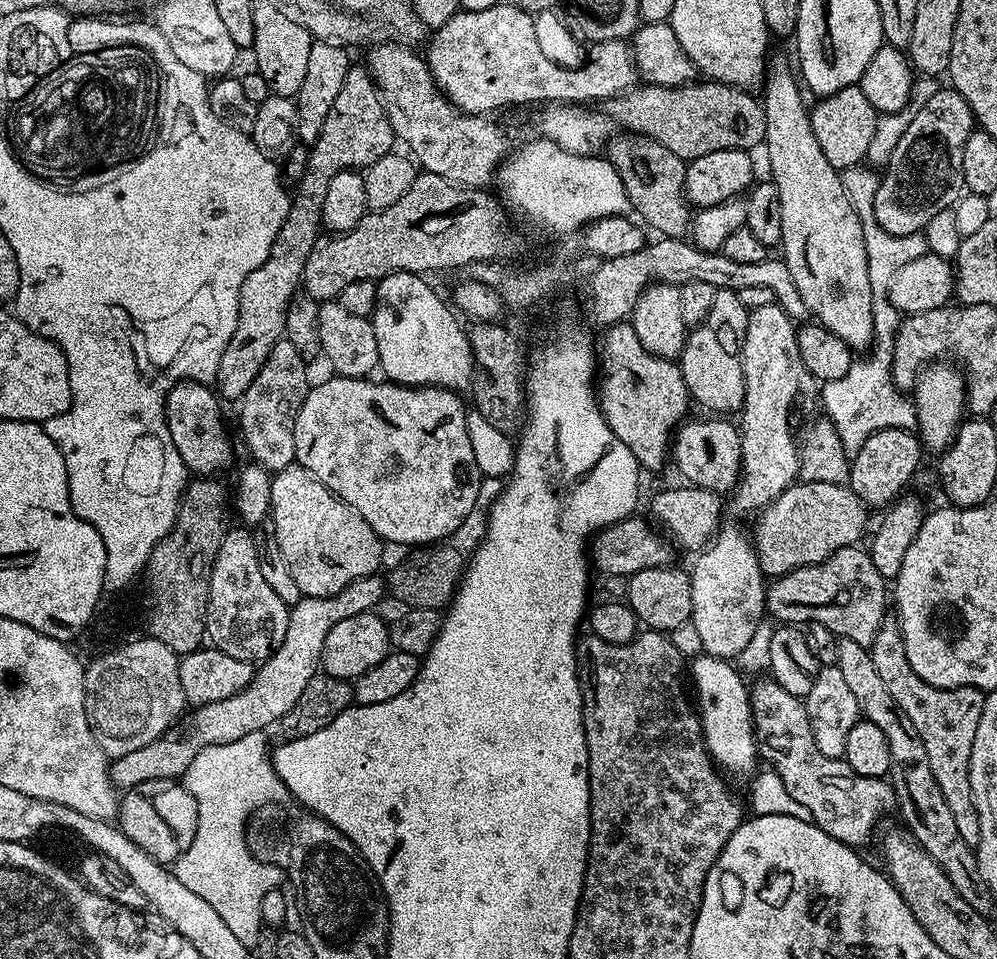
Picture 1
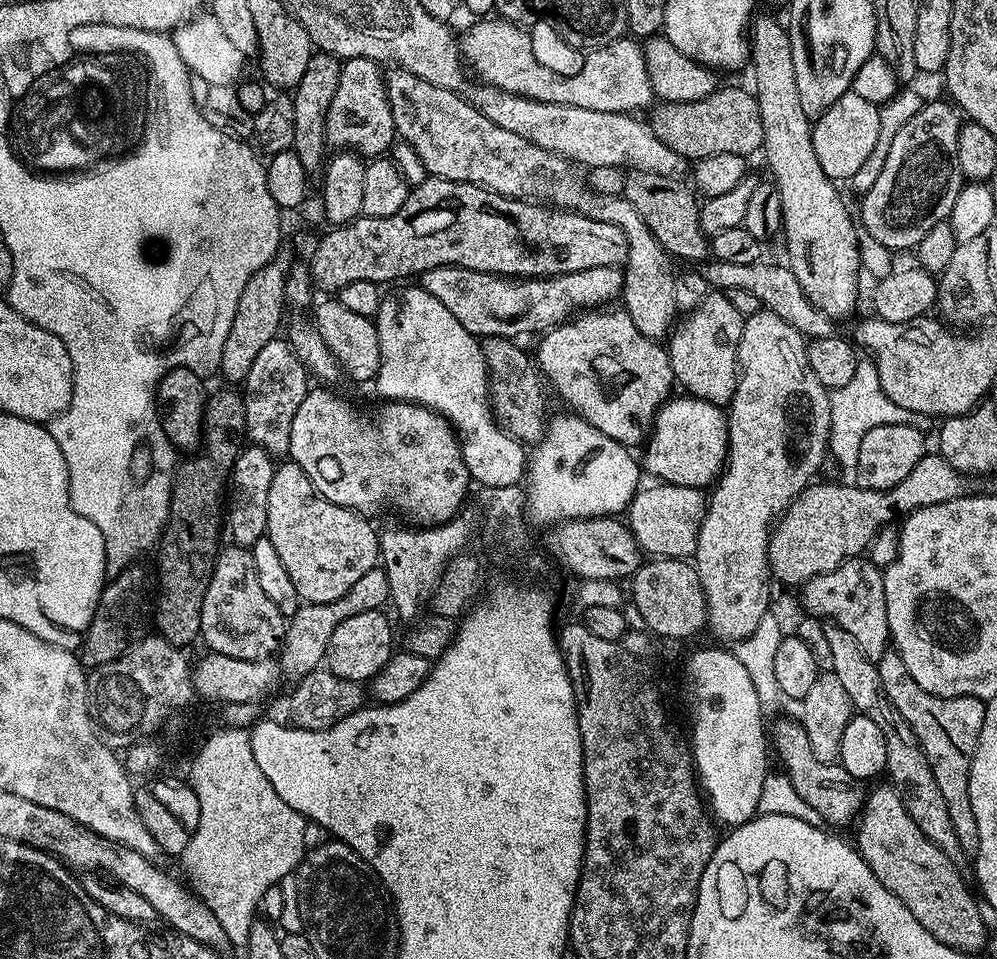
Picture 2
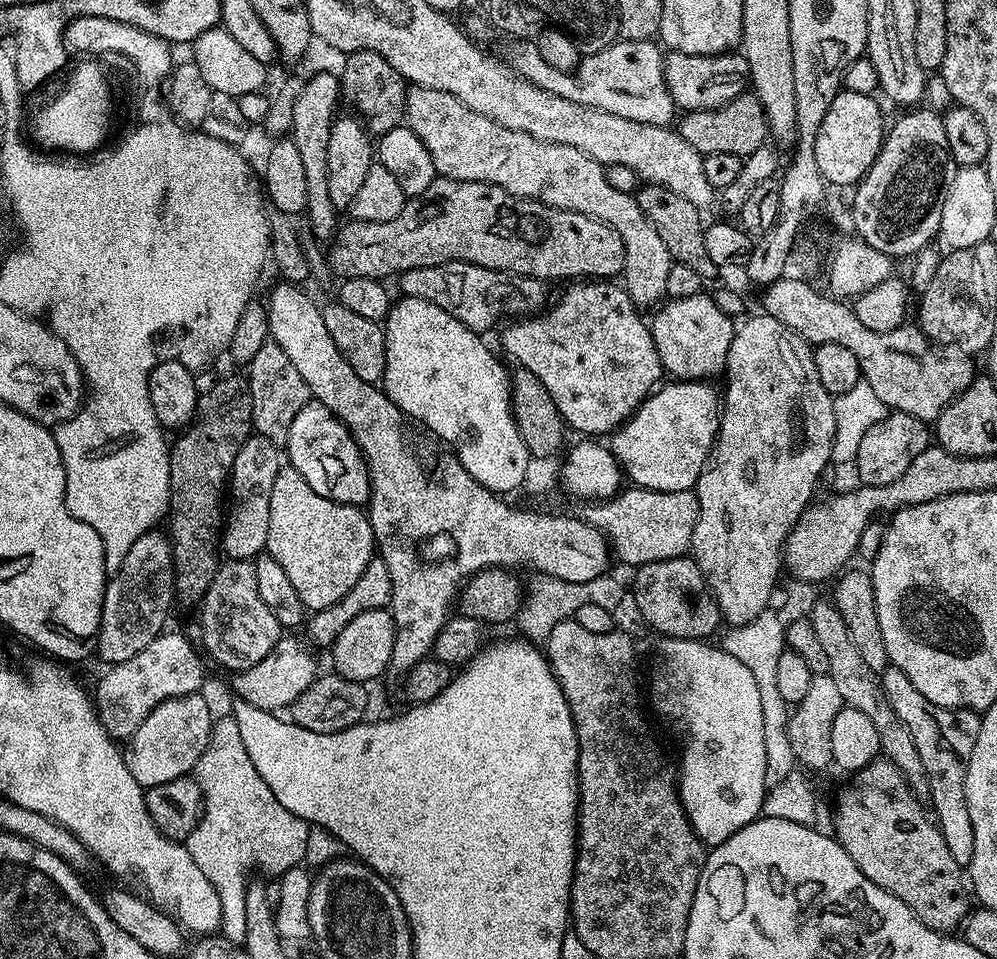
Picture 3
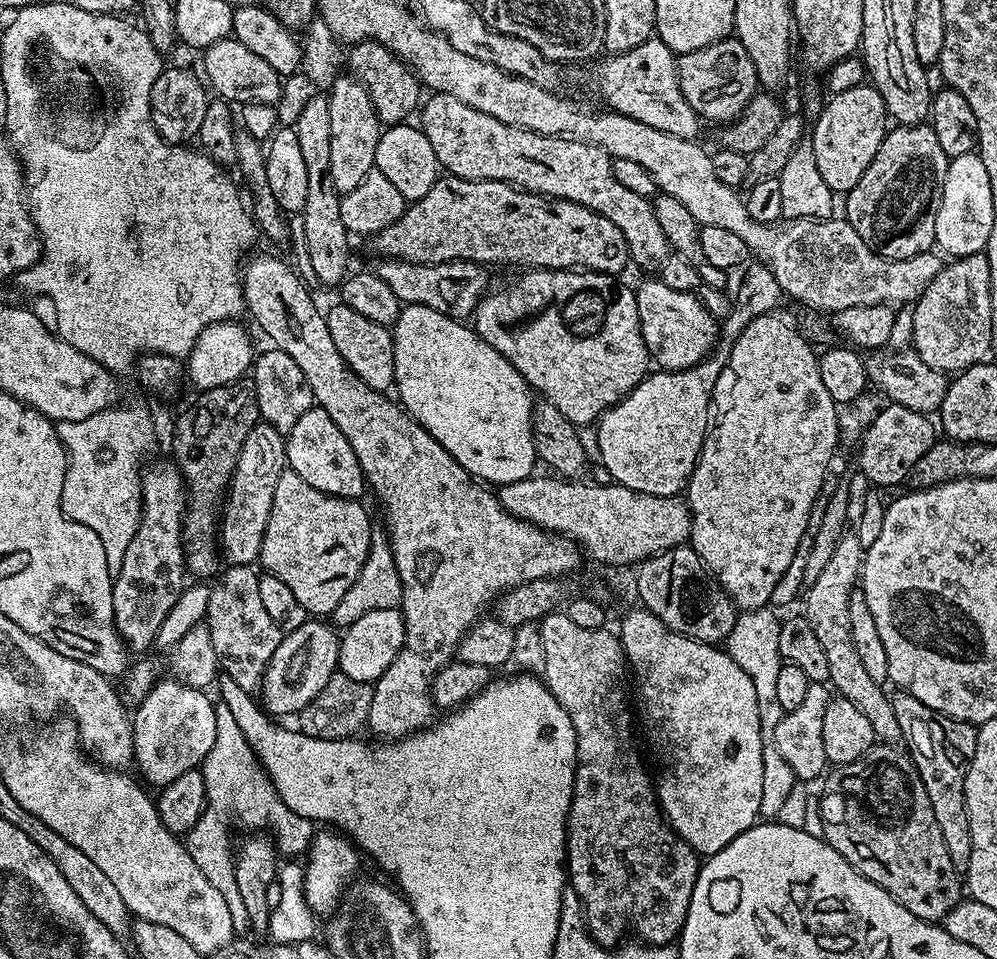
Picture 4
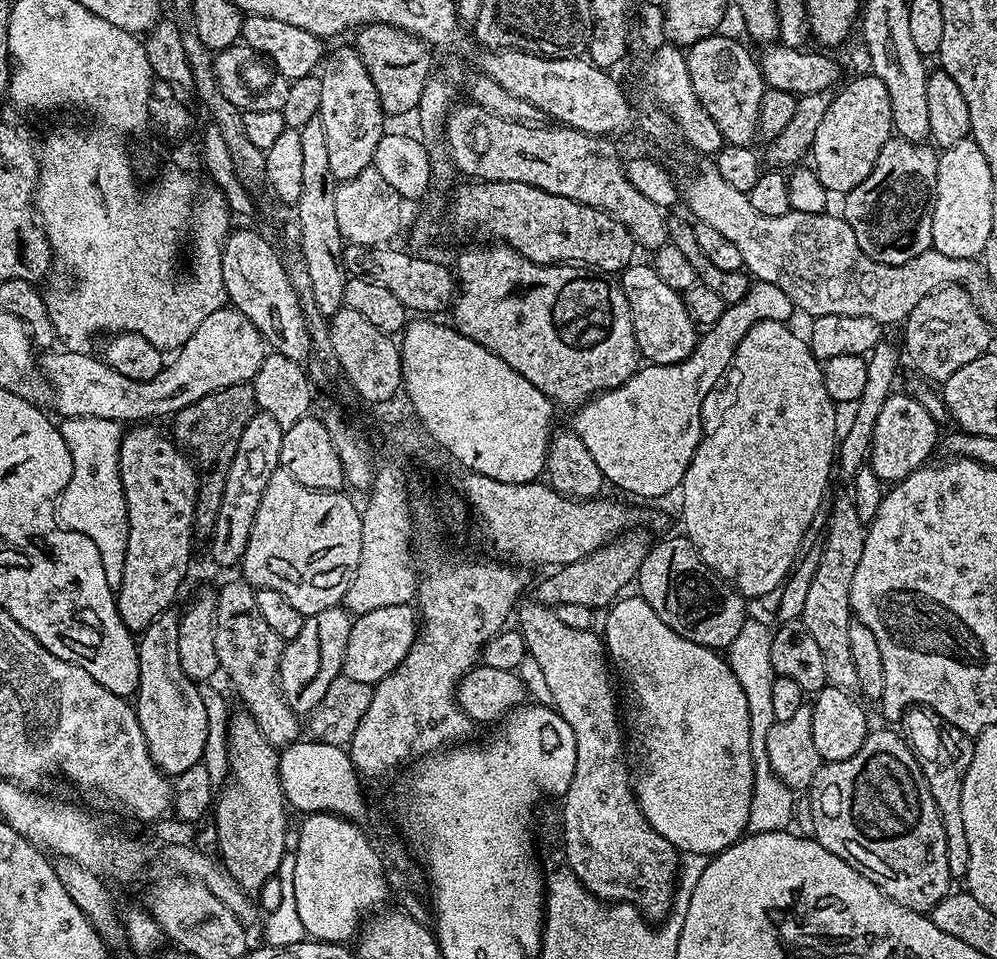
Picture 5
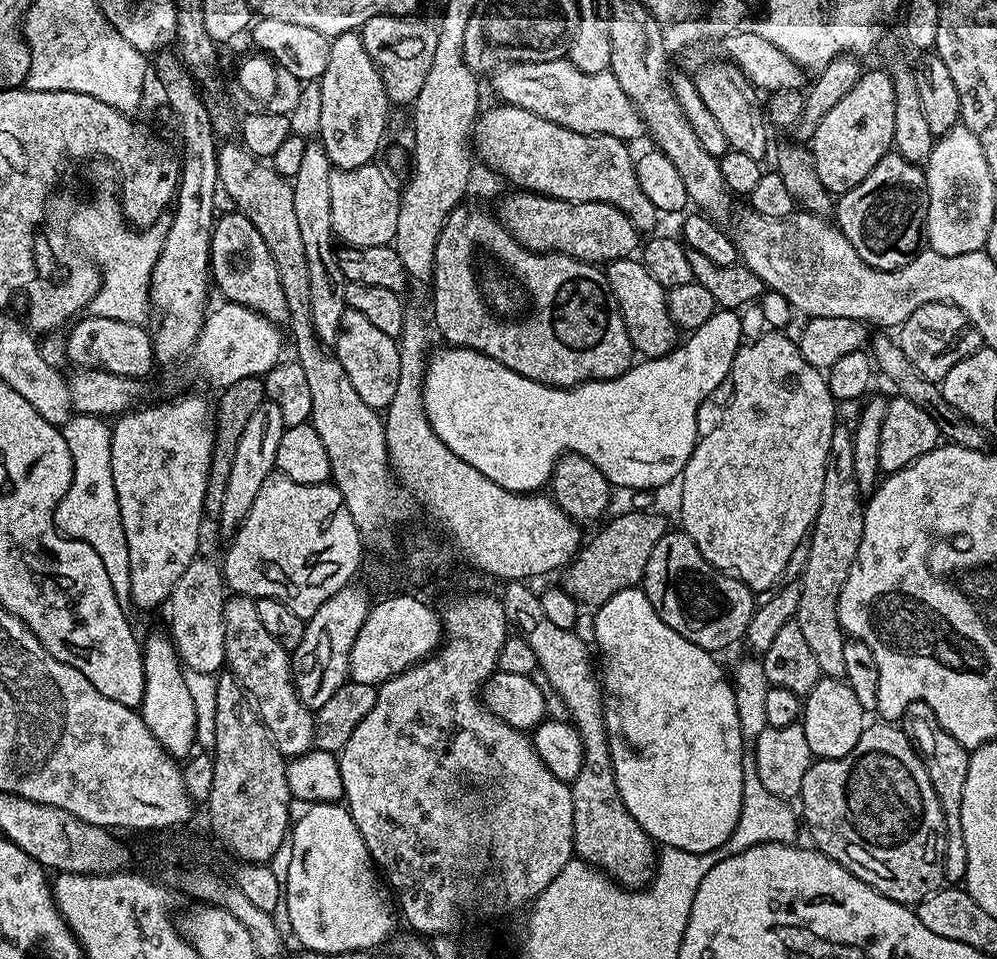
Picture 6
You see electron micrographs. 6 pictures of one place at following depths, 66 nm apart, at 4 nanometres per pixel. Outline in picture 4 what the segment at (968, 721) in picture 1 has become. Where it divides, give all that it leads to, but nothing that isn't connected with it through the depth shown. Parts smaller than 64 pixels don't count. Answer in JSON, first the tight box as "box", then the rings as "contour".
{"box":[891,690,977,873],"contour":[[[900,690],[895,694],[897,696],[891,697],[894,718],[898,718],[898,726],[902,726],[903,743],[916,764],[922,786],[926,786],[934,818],[942,830],[946,850],[950,850],[950,862],[954,862],[957,872],[967,873],[972,843],[970,818],[966,814],[966,774],[974,758],[977,725],[955,720],[938,710],[930,710],[930,706],[918,702],[918,698],[914,698],[909,692]]]}

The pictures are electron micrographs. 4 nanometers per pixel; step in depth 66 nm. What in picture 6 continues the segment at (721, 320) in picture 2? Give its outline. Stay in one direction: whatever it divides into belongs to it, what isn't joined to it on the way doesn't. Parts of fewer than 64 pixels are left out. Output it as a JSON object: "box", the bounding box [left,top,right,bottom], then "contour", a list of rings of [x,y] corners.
{"box":[606,258,678,358],"contour":[[[629,258],[607,265],[606,275],[608,288],[620,307],[622,322],[626,322],[626,334],[630,334],[633,349],[644,358],[664,356],[671,352],[678,343],[678,329],[668,313],[666,290],[654,282],[650,270],[646,270],[639,259]]]}

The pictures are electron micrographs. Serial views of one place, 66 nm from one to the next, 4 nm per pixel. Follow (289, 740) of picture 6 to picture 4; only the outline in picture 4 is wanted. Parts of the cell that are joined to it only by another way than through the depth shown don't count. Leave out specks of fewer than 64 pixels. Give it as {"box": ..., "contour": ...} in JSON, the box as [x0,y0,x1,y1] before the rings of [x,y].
{"box":[206,564,282,690],"contour":[[[251,564],[225,567],[215,581],[217,584],[211,585],[206,617],[210,642],[214,642],[214,654],[223,675],[234,678],[238,686],[249,690],[261,687],[266,666],[270,658],[274,658],[274,650],[278,650],[282,635],[280,627],[264,607],[258,591],[259,581],[257,569]]]}

